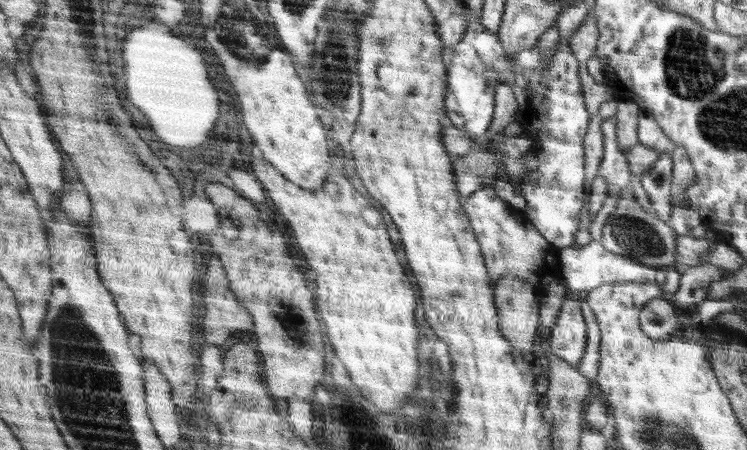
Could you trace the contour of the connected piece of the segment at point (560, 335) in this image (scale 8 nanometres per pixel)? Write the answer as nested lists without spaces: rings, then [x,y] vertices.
[[[569,296],[562,304],[550,346],[554,355],[572,367],[578,367],[586,350],[587,325],[578,296]]]

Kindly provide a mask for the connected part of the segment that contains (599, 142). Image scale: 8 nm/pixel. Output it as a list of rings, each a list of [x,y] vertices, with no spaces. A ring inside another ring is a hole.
[[[592,114],[588,132],[584,136],[584,154],[586,154],[586,180],[584,180],[584,186],[586,186],[586,194],[589,194],[590,185],[597,177],[597,170],[603,157],[604,135],[601,129],[602,122],[603,118],[600,114]]]

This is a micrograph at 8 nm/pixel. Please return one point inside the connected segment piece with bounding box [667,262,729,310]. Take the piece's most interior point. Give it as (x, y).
(694, 282)

